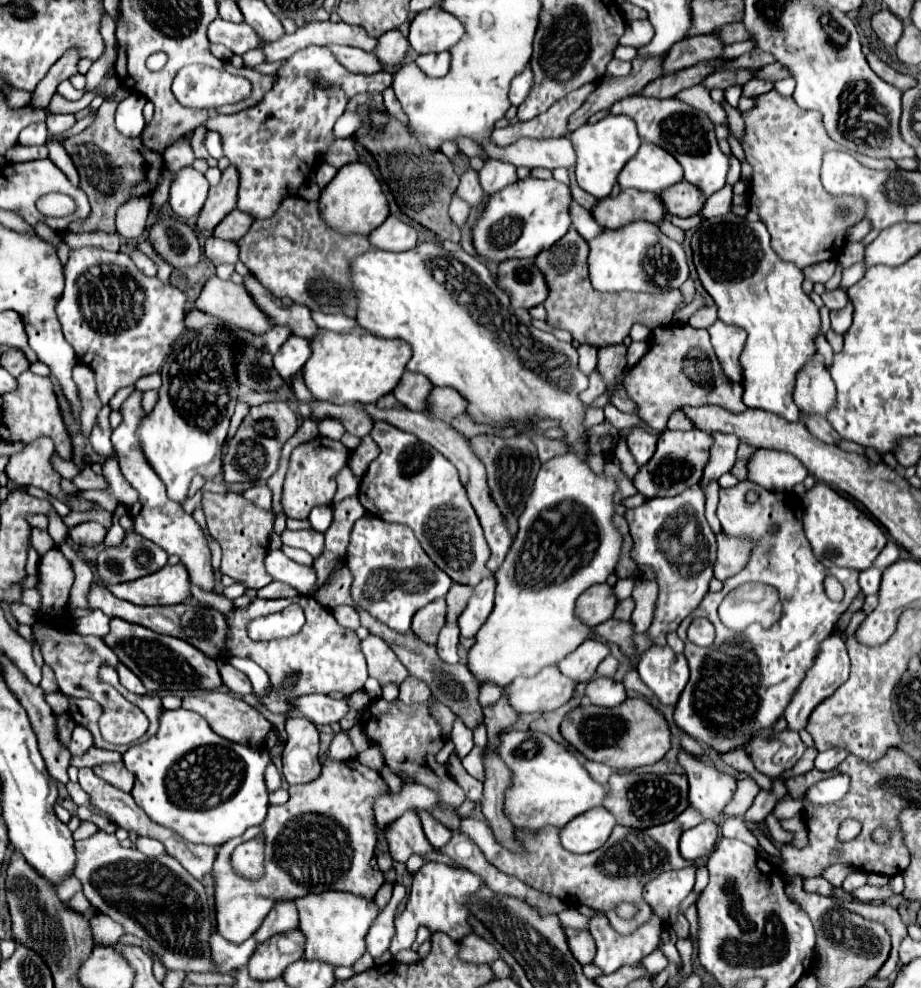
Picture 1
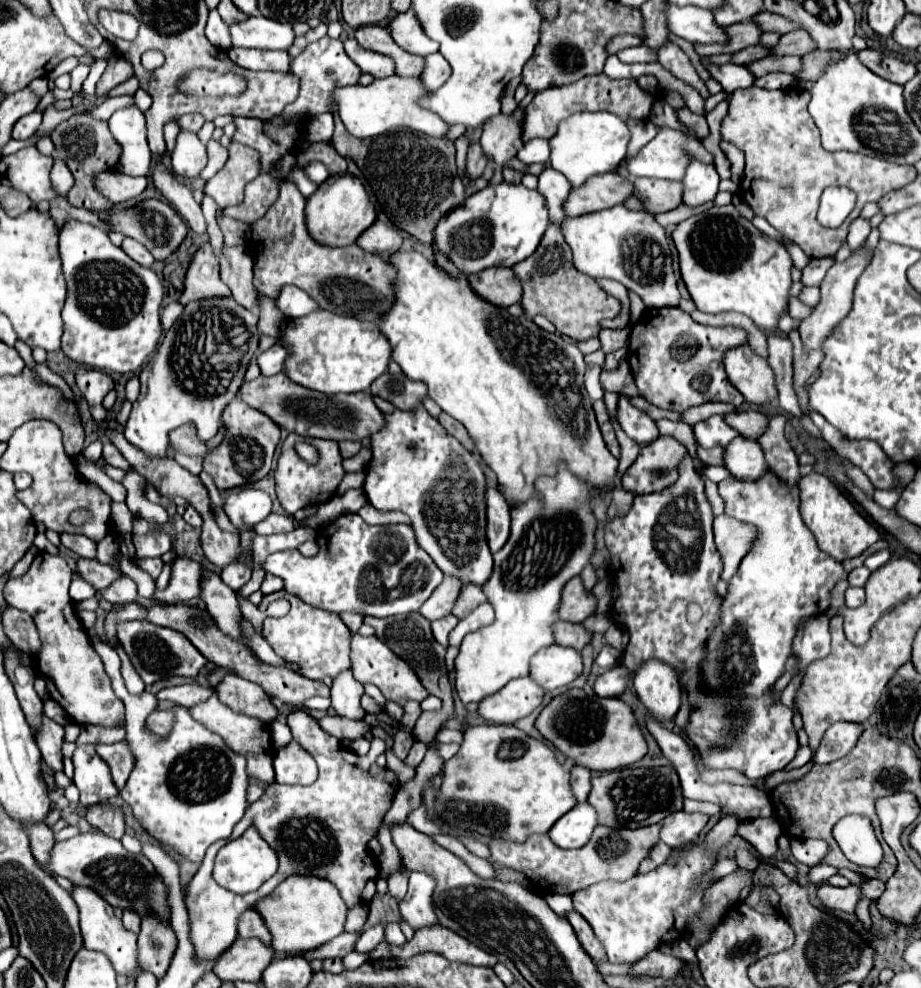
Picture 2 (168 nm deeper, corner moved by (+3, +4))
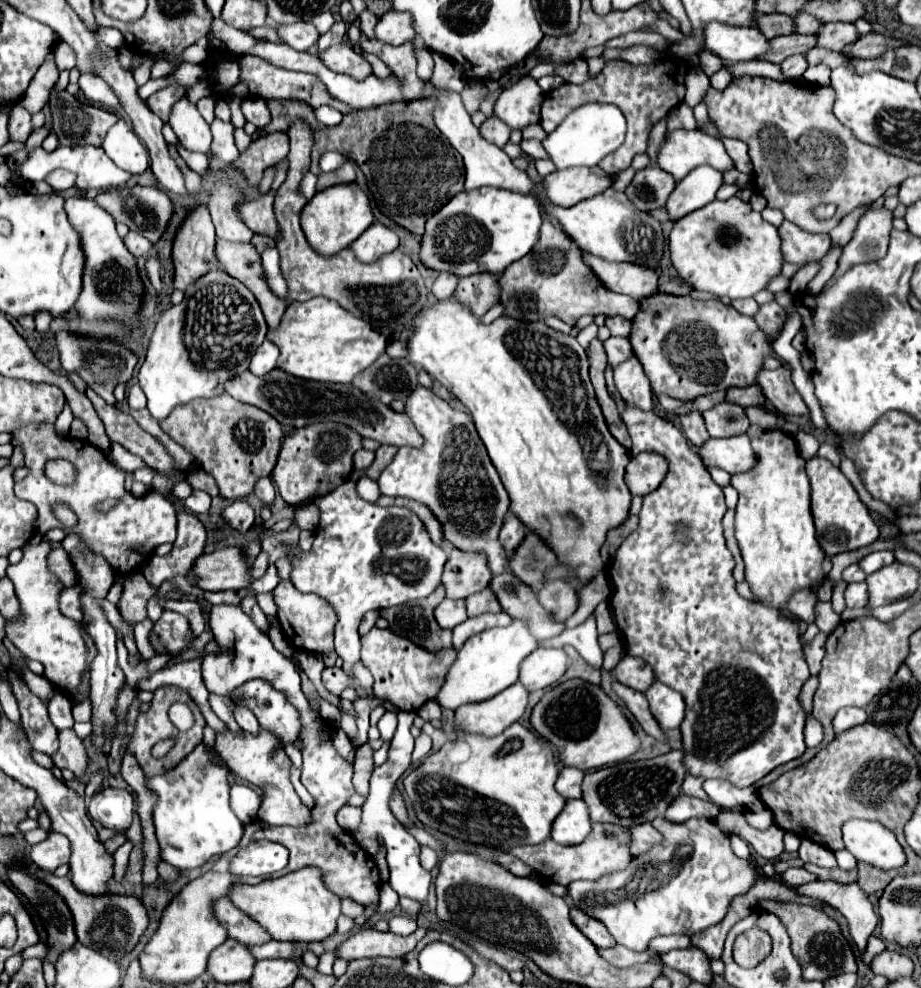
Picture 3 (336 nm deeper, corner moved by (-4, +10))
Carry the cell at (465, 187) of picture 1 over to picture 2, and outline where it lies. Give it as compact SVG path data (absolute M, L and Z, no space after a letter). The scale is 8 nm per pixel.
M473 142L469 146L469 154L467 154L467 172L471 174L471 178L479 178L487 164L489 164L489 158L485 156L481 144Z

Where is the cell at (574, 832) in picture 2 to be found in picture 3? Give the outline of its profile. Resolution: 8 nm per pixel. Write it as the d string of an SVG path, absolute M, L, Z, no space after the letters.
M568 800L564 812L552 824L552 838L564 846L580 844L590 834L592 822L584 800Z

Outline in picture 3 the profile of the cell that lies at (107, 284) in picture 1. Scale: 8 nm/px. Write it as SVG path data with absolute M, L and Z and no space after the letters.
M68 198L64 208L70 224L80 236L84 252L82 292L74 304L76 314L88 322L120 322L126 326L134 340L140 340L146 332L146 326L140 320L144 306L144 282L138 272L136 258L128 252L128 248L124 248L124 242L116 232L112 216L108 216L104 208L88 198Z

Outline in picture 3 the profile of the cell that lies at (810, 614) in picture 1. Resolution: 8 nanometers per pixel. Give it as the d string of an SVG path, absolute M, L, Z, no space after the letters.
M754 424L748 428L748 436L758 456L758 464L744 474L734 474L730 480L730 484L738 490L740 496L736 506L736 540L746 564L746 582L750 584L750 590L760 604L782 612L786 610L788 600L794 592L810 590L826 576L822 570L826 554L816 540L814 518L810 512L810 482L804 472L806 462L804 458L800 458L794 438L784 434L782 430L762 430Z

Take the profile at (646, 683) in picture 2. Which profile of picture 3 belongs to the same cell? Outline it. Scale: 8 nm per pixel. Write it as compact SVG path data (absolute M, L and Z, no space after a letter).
M656 680L646 690L646 698L648 698L650 710L652 710L654 718L658 720L658 724L662 726L662 730L680 726L680 722L684 718L684 698L680 692L672 690L666 684Z

